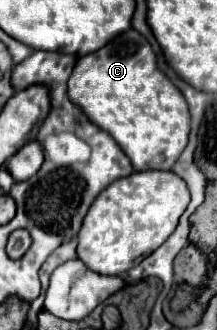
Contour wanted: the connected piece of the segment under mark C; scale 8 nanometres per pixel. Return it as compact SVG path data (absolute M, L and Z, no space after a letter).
M136 30L122 32L114 40L110 40L104 48L78 58L68 80L68 98L78 108L82 108L82 112L94 126L108 132L118 142L122 152L130 158L134 170L162 170L162 168L170 170L172 164L178 160L178 154L182 154L182 150L188 144L190 116L184 96L156 68L156 56L150 44Z

